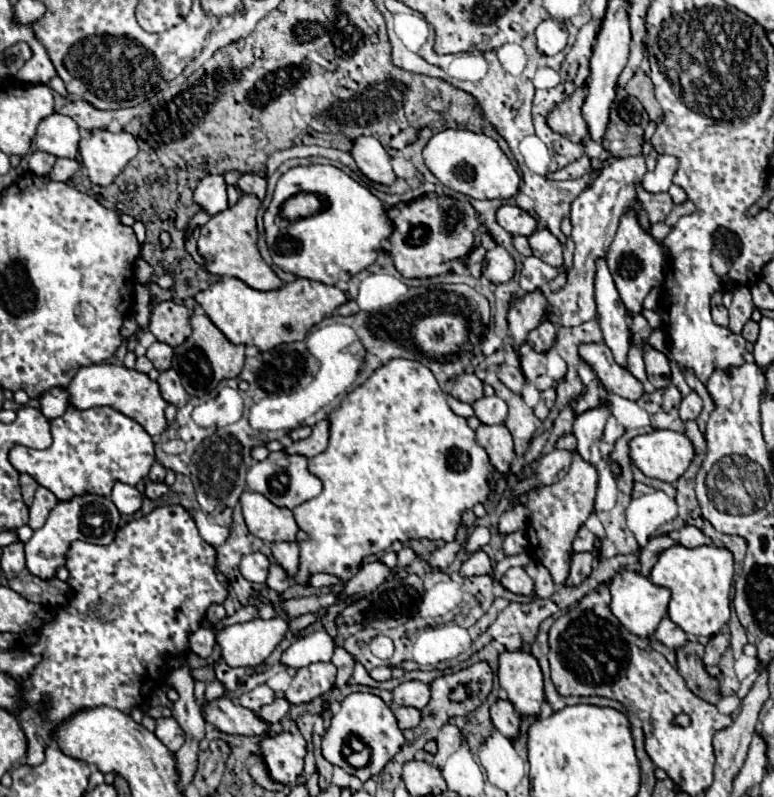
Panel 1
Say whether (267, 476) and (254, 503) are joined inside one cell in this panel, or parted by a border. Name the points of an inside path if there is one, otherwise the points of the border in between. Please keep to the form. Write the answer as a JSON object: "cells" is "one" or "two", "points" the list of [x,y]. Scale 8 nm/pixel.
{"cells":"two","points":[[248,489],[251,492],[262,494],[265,498],[267,498],[269,502],[272,502],[275,506],[278,506],[280,509],[292,510]]}

